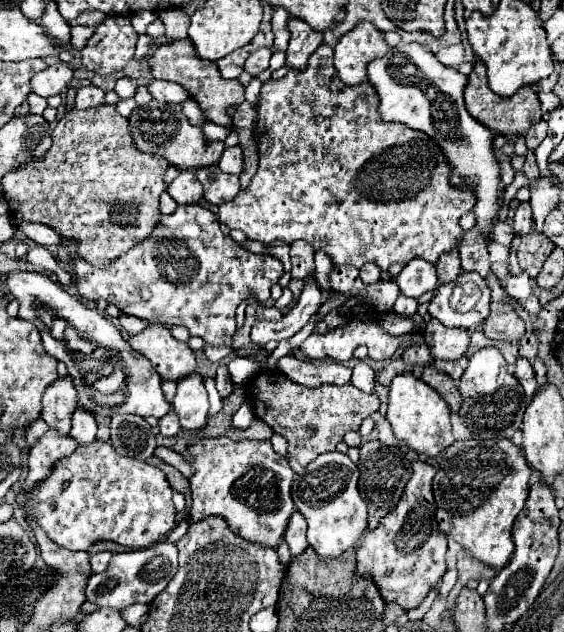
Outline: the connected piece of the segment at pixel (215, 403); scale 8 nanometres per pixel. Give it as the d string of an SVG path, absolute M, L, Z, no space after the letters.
M206 379L206 389L208 389L208 397L210 397L210 411L208 411L208 417L216 415L222 405L224 405L224 399L220 397L220 393L216 391L216 385L214 385L214 379Z

